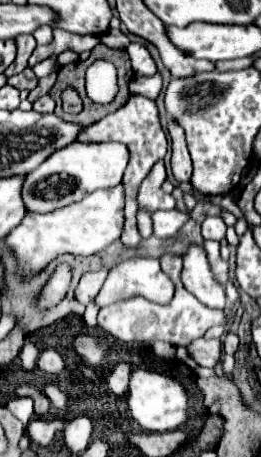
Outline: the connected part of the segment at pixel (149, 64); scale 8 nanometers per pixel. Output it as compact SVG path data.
M131 42L127 46L127 52L131 56L131 62L133 62L133 70L137 72L137 75L151 76L157 72L157 66L151 58L151 54L147 52L147 48L139 42Z

